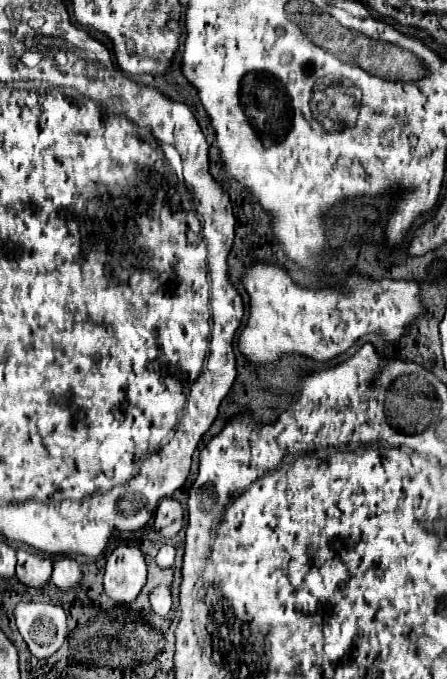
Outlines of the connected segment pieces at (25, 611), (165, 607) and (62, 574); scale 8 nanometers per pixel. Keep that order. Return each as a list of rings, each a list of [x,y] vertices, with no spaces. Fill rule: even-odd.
[[[19,602],[15,606],[15,620],[29,652],[37,658],[57,652],[67,636],[67,616],[57,606]]]
[[[157,586],[151,594],[149,594],[149,602],[151,602],[151,610],[159,616],[167,616],[167,612],[171,610],[171,592],[167,586]]]
[[[63,558],[57,560],[53,564],[53,574],[51,574],[51,582],[59,588],[59,590],[71,590],[73,586],[77,586],[83,578],[83,572],[79,568],[79,564],[71,558]]]

